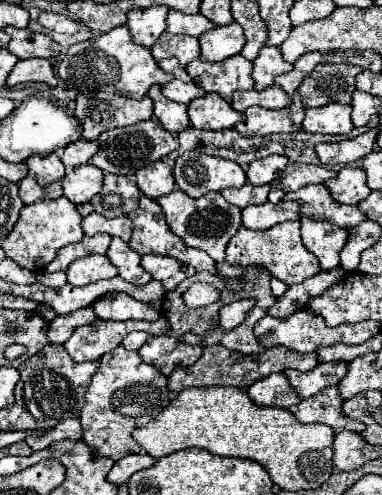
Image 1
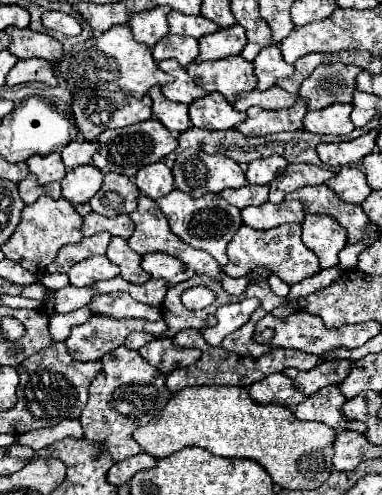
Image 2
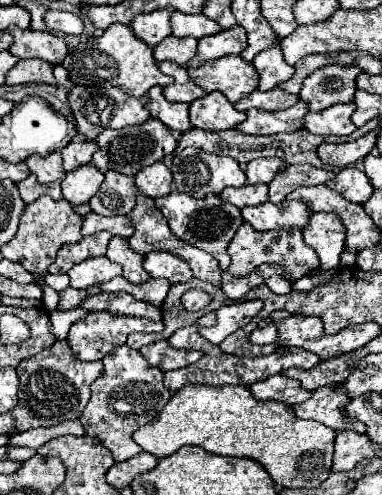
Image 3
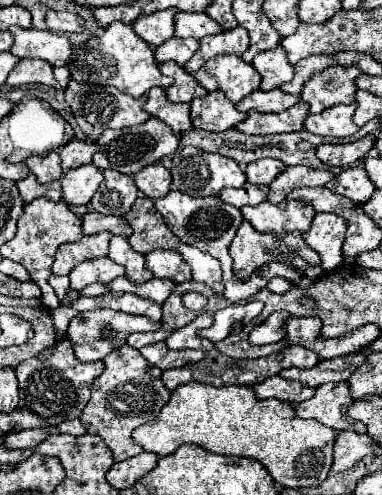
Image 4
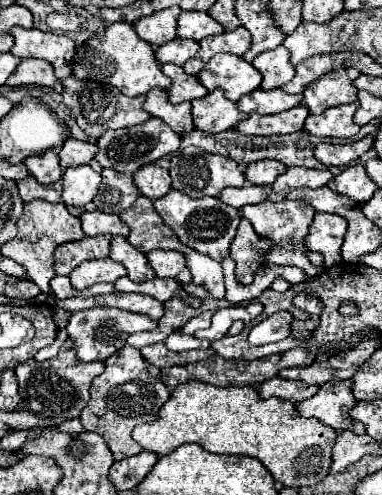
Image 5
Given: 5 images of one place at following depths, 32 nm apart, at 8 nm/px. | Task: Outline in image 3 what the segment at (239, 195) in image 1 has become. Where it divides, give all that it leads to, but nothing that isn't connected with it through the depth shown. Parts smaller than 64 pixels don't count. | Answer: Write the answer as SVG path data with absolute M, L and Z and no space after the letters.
M244 184L242 188L224 188L220 198L242 210L244 206L258 206L258 204L266 202L268 200L268 186Z

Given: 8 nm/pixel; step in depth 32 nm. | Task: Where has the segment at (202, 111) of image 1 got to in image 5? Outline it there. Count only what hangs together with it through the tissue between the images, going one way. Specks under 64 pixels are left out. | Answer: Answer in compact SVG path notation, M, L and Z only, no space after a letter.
M214 90L204 98L192 100L192 118L198 130L218 134L234 128L240 120L244 120L244 114L224 96L222 90Z

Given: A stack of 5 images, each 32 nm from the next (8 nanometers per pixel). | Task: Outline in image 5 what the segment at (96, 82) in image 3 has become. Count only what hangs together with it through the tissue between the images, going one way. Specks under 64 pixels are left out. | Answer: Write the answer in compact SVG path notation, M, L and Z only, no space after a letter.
M114 22L106 26L106 30L100 36L90 38L80 48L76 48L70 68L76 78L112 84L126 96L140 96L140 94L144 96L152 88L168 90L172 84L172 80L168 80L168 76L162 74L160 64L154 58L152 46L142 38L138 38L134 26L126 22Z

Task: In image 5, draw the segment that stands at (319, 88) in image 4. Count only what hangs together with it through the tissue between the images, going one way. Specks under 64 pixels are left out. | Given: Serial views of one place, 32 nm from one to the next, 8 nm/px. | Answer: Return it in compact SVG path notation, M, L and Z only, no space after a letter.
M336 68L334 72L326 72L320 80L314 80L304 88L302 102L308 106L310 114L322 114L326 108L338 104L350 104L356 100L354 80L360 76L356 68Z

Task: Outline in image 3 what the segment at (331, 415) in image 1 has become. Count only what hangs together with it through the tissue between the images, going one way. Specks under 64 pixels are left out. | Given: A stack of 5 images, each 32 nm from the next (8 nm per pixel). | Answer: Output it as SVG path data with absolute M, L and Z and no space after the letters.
M328 384L318 388L306 402L294 406L294 414L304 420L316 420L324 426L342 432L342 430L354 430L364 434L366 426L358 420L352 420L346 416L344 406L348 404L348 396L342 388L342 384Z

